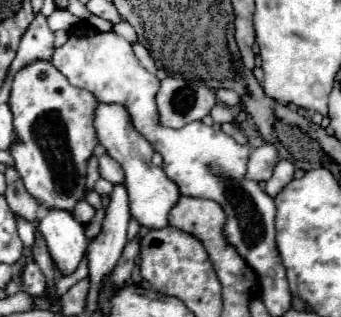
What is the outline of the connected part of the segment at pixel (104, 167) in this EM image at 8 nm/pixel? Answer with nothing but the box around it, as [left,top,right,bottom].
[100,153,124,183]

